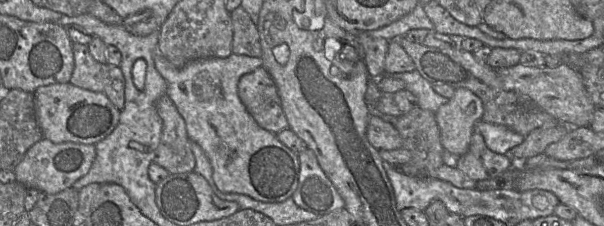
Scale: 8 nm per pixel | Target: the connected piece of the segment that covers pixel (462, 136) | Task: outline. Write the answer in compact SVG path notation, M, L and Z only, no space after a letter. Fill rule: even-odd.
M466 88L455 89L453 97L436 112L443 148L453 157L468 150L476 123L482 120L482 100Z

